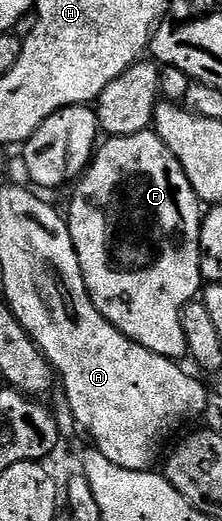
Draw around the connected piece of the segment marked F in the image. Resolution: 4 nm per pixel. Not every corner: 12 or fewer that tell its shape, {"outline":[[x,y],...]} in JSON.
{"outline":[[154,130],[98,144],[65,211],[101,317],[186,360],[204,212]]}

